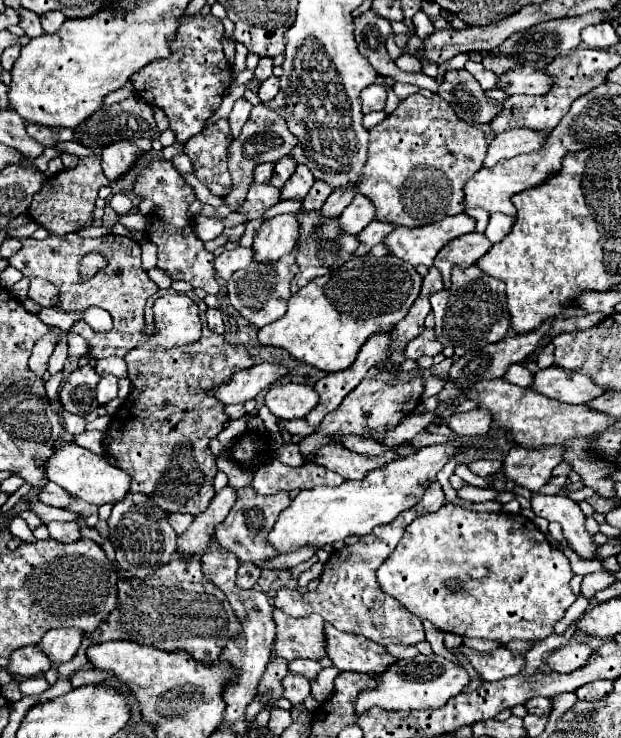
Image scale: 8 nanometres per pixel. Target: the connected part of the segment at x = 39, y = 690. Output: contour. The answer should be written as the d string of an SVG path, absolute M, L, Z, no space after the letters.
M44 676L28 678L28 680L22 680L22 684L20 684L20 690L22 690L24 696L30 696L30 694L44 694L48 688L50 688L50 684L46 682Z

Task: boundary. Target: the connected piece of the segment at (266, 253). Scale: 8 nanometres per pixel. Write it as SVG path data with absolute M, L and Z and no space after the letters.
M280 214L264 220L254 236L254 260L256 262L276 262L278 258L290 254L296 246L296 216Z

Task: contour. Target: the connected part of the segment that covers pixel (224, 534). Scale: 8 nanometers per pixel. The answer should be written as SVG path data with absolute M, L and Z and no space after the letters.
M244 486L244 488L238 488L236 490L238 498L236 498L236 504L232 506L230 514L226 516L226 520L216 528L216 542L232 552L240 562L254 562L256 566L264 568L264 560L270 558L270 556L276 556L276 552L272 550L272 546L266 544L266 536L268 532L272 530L278 514L290 506L290 494L288 492L278 492L278 494L272 494L272 496L262 496L258 494L254 488L250 486Z

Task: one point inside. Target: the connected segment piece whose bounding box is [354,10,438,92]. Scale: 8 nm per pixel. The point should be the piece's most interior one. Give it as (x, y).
(370, 31)

